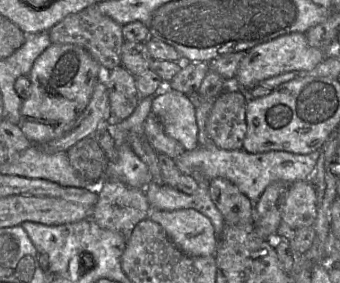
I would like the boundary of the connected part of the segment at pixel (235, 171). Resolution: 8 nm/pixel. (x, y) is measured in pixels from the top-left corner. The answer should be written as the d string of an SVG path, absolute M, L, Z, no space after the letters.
M213 142L198 145L193 151L186 151L175 159L177 169L184 175L202 172L210 181L223 178L234 184L253 204L256 204L264 190L273 182L292 184L296 181L312 181L320 151L307 155L294 154L284 151L270 151L265 153L248 153L245 150L224 150Z

